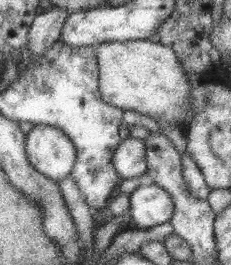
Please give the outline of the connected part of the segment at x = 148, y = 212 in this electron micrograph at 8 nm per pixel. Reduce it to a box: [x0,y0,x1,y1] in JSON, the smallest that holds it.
[128,181,173,229]

